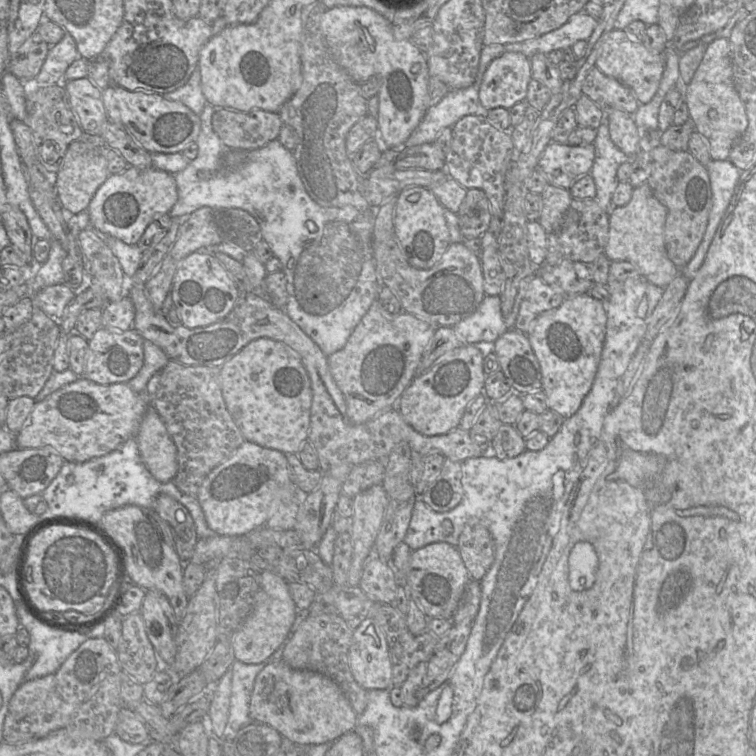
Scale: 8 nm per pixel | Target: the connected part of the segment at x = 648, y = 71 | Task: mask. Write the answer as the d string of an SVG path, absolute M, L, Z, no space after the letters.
M613 29L600 47L595 67L629 87L641 105L649 103L658 91L664 73L664 56L650 52L643 42L633 39L625 30Z

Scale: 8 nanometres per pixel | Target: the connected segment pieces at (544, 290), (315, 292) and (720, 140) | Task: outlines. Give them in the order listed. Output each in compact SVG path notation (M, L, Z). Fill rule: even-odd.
M535 274L520 304L514 328L528 334L533 322L544 312L559 307L566 298L561 290L554 290Z
M207 103L199 114L201 129L196 139L198 154L185 169L174 175L178 199L169 211L169 216L171 218L189 216L203 206L213 209L239 208L250 213L258 222L262 238L268 243L273 256L281 262L287 289L285 313L328 357L344 348L354 328L371 304L378 299L381 283L373 256L373 229L377 208L357 210L350 205L332 207L319 205L306 192L298 175L292 151L283 147L278 139L268 142L261 148L248 151L245 163L238 170L224 170L221 160L229 148L212 128L212 115L215 109ZM199 170L211 171L211 178L200 179Z
M717 39L707 46L703 59L691 82L684 86L683 101L688 106L695 131L704 137L709 146L711 159L717 161L727 160L733 145L748 126L745 106L734 86L730 42L728 39Z

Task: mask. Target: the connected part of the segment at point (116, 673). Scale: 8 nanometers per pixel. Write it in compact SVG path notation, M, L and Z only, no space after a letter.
M103 637L87 639L68 656L68 658L62 663L62 665L57 669L56 672L41 678L25 682L15 691L9 702L8 711L4 720L3 740L11 744L23 743L44 738L55 730L67 728L72 729L74 733L79 733L83 737L90 738L96 741L104 741L108 736L114 733L118 713L120 709L124 706L124 703L122 702L120 697L121 671L122 669L118 662L117 652L109 645L109 643Z

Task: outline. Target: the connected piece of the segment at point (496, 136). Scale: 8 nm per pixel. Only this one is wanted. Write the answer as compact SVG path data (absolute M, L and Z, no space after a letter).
M468 115L452 127L452 142L445 156L445 170L448 177L456 180L466 189L481 189L490 202L494 218L502 218L505 200L505 177L516 151L510 131L494 126L487 117Z

